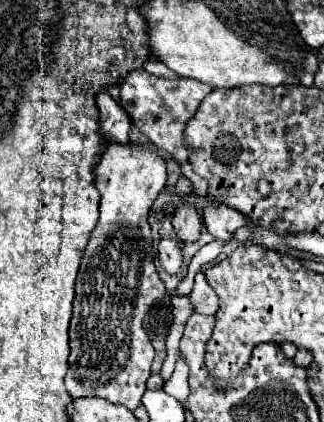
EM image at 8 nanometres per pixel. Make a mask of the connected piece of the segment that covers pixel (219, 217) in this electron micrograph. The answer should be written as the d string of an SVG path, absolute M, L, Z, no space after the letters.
M206 198L206 206L202 214L204 214L206 230L220 240L228 240L236 228L248 224L248 216L210 198Z

